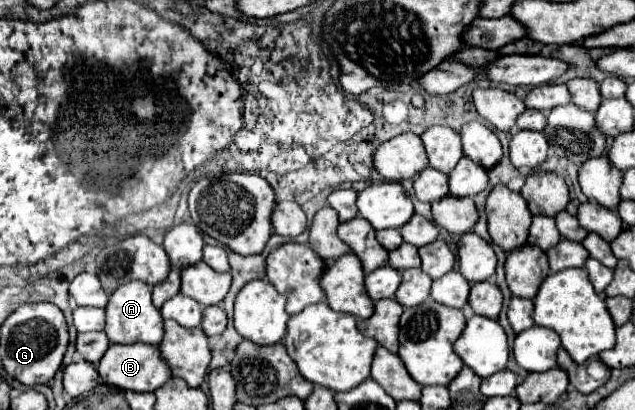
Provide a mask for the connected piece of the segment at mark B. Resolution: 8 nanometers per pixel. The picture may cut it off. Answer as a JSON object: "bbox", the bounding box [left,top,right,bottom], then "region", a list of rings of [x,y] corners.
{"bbox":[98,343,172,393],"region":[[[112,343],[104,353],[104,359],[100,359],[98,371],[100,371],[100,379],[106,385],[130,389],[136,393],[154,393],[172,377],[172,371],[166,359],[160,355],[158,345],[148,345],[148,343],[130,343],[130,345]]]}

